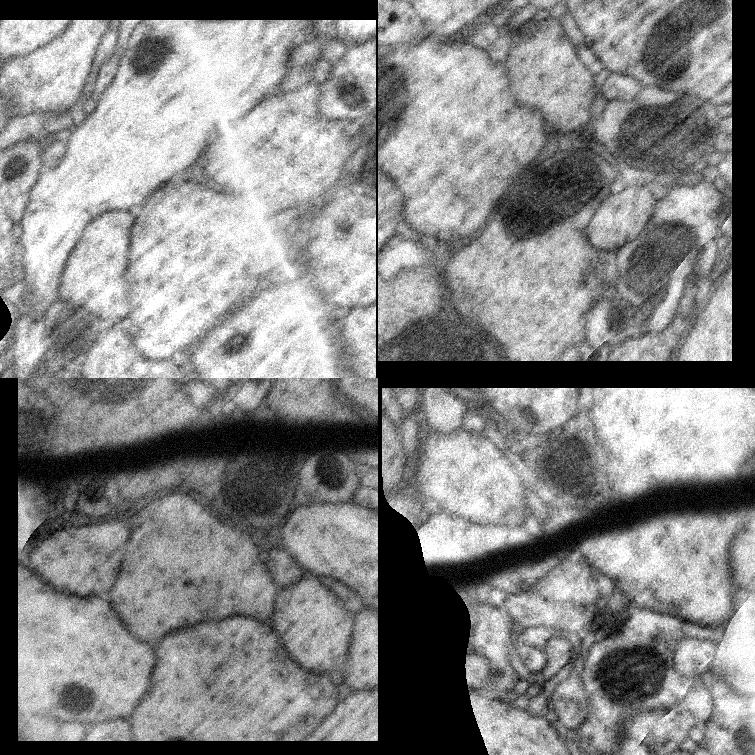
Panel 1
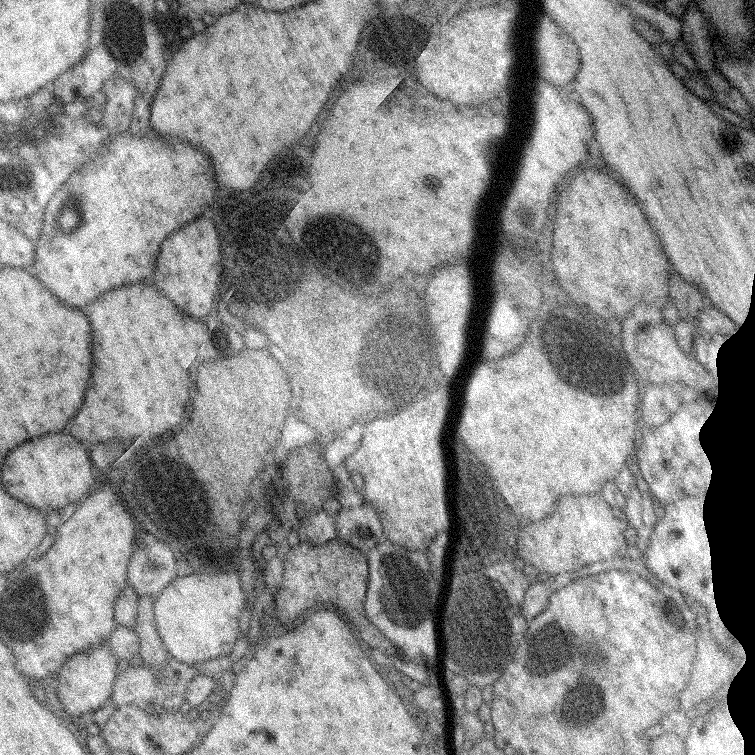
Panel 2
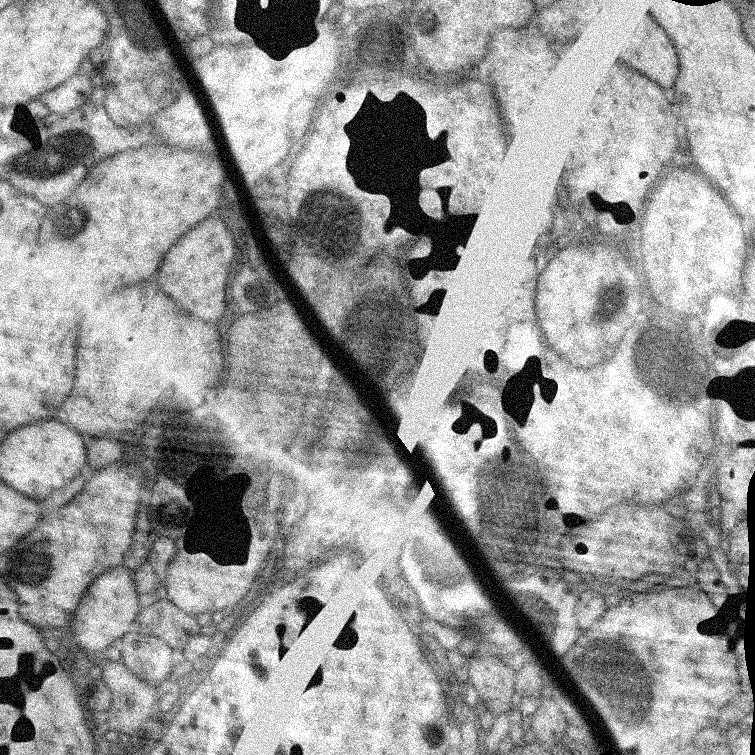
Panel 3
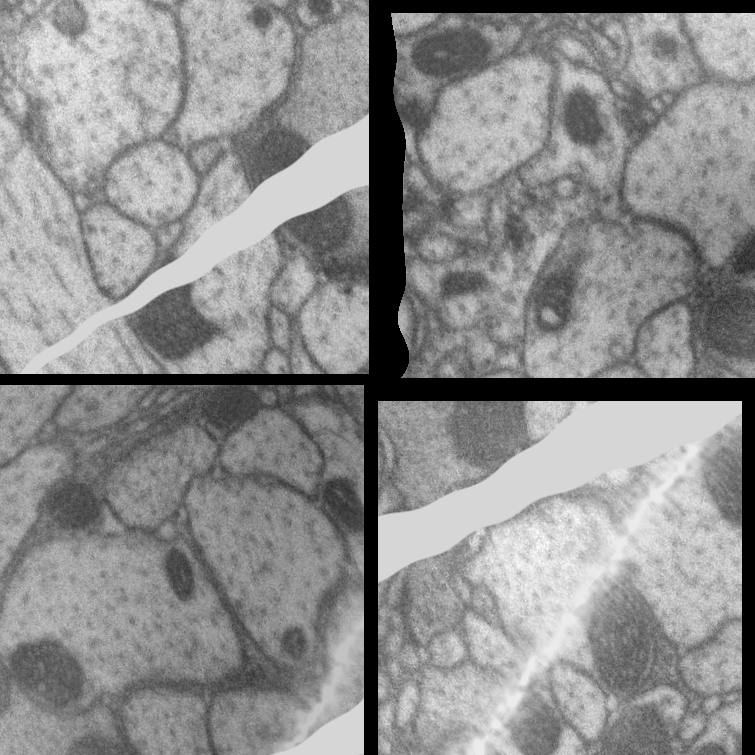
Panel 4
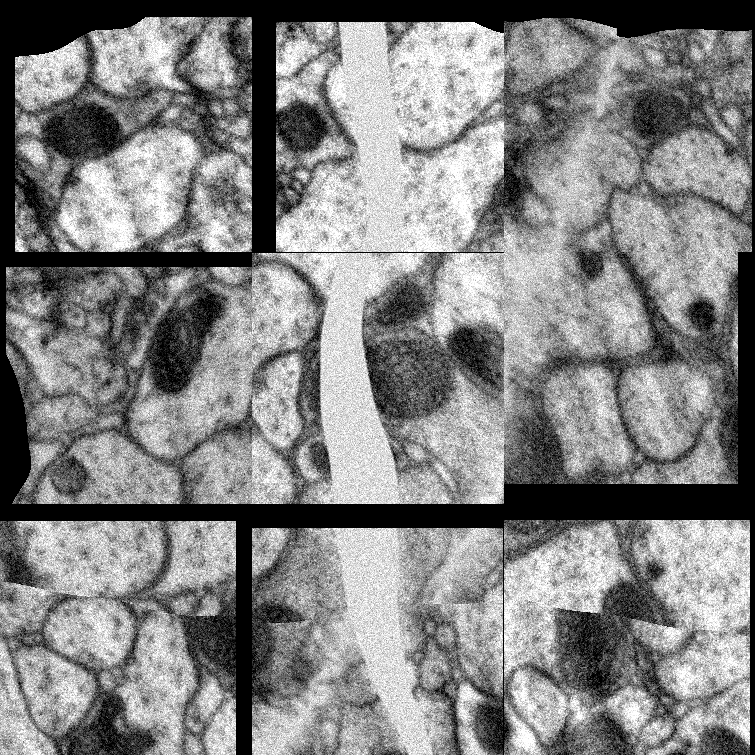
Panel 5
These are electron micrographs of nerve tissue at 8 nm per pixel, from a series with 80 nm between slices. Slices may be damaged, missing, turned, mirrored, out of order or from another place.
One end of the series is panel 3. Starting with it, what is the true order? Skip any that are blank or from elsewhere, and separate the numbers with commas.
3, 1, 2, 4, 5

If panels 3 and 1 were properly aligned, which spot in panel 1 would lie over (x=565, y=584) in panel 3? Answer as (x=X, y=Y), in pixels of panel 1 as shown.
(x=601, y=115)

